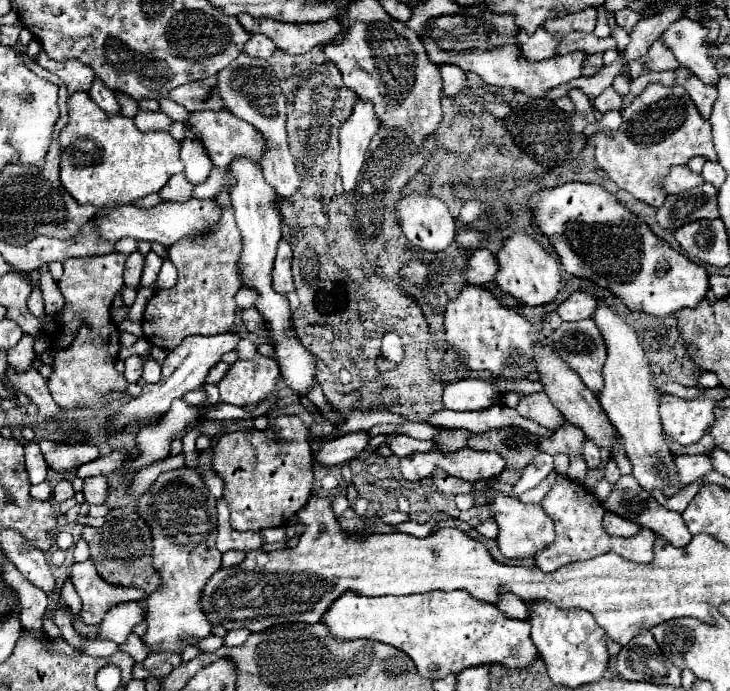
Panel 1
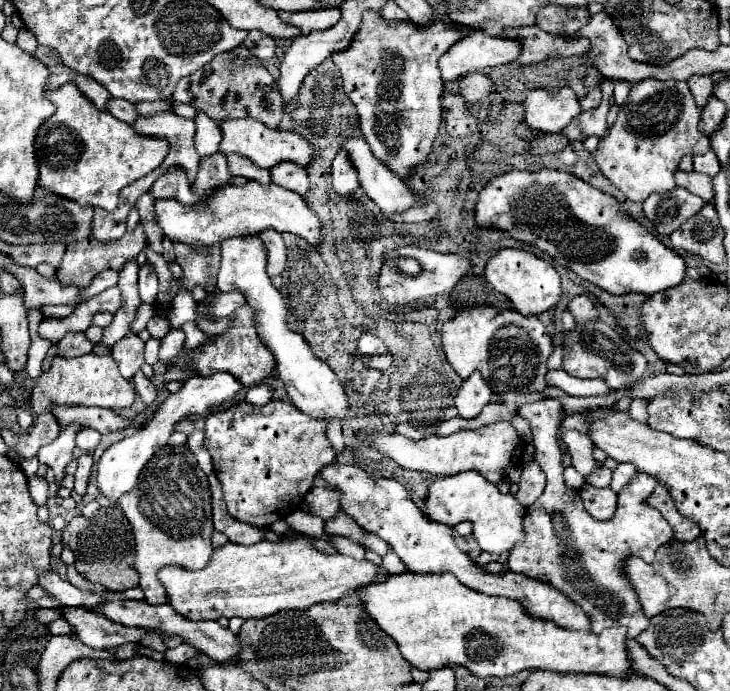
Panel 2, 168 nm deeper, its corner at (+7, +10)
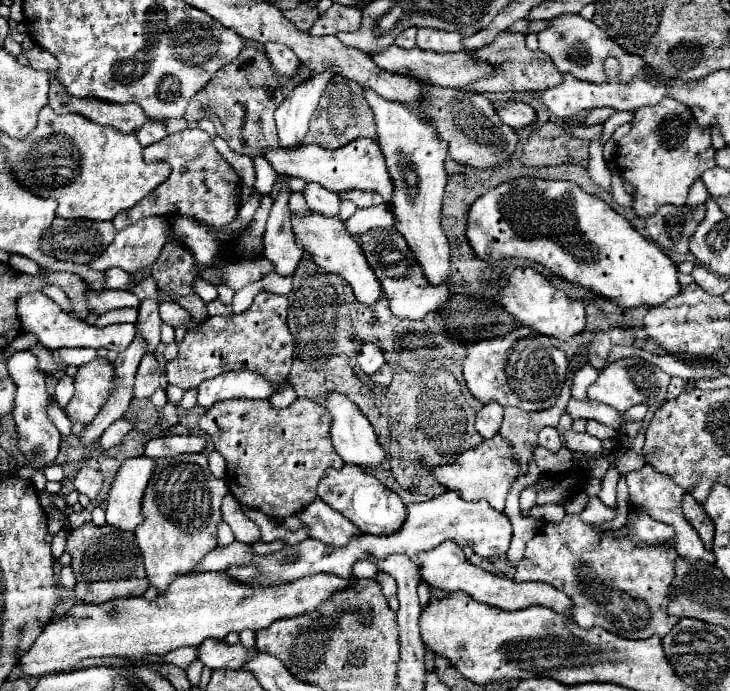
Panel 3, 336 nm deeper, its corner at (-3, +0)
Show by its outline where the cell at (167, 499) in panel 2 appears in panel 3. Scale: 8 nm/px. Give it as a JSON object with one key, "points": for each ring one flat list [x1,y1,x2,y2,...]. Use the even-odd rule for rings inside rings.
{"points":[[178,454,158,460,158,468,154,468,154,476,142,498,144,522,136,526,146,578,150,586,158,590,158,596,162,596,176,578,192,572,196,564,218,546,216,532,222,522,220,502,226,492,228,484,212,476,204,454]]}

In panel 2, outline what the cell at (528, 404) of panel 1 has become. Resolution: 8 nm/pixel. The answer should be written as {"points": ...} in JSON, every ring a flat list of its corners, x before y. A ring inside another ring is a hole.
{"points":[[542,400,520,406,520,416,528,420,532,428,532,442,536,450,534,458,542,466,548,480,542,496,526,510,526,538,510,550,508,568,562,590,588,614,592,632,598,634,604,628,626,626,628,638,636,638,650,626,650,620,644,616,640,600,636,598,636,590,632,590,628,586,628,578,624,578,624,560,630,556,640,556,642,560,652,562,656,550,674,538,674,534,668,532,668,520,646,502,656,486,656,478,636,472,632,482,617,494,614,520,600,522,592,518,582,506,580,492,570,490,562,478,562,450,556,442,558,412,560,400]]}

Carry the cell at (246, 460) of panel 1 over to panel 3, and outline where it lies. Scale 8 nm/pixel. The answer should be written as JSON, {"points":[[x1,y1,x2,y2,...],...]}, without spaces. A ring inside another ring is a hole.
{"points":[[224,400,214,404,214,408,210,408,200,420,200,428,212,436,216,450,228,464,226,484,234,498,238,498,242,506,254,508,276,522,302,512,316,498,316,486,322,478,322,472,326,472,328,468,340,470,344,466,342,458,330,444,328,426,330,416,326,416,322,404,314,400,294,400,294,404,282,410,270,408,270,404,264,400]]}

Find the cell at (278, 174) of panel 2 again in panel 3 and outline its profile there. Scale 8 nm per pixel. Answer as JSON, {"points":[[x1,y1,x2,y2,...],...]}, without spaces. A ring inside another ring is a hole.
{"points":[[306,184,302,194,304,194,304,198,312,210,322,212,324,216,336,216,338,214,338,208,340,208,338,194,322,188,320,184]]}

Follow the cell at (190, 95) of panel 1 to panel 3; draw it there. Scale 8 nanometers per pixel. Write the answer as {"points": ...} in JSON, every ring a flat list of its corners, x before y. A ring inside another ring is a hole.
{"points":[[248,46,238,54,234,64,222,68,194,100,190,100,184,118,188,122,198,122,208,118,216,126,216,134,228,142,228,146,246,156,262,156,266,148,278,146,278,134,274,124,274,112,284,100,282,88,278,84,278,74,272,70,270,60,264,52]]}

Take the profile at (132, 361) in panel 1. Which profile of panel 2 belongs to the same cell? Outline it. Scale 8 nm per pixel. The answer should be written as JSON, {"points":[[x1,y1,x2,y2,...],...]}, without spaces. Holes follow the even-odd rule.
{"points":[[130,334,128,338,120,340,112,348,112,356,120,368,120,374,126,380,132,380,134,374,142,368,144,364,144,342,138,338,138,334]]}

